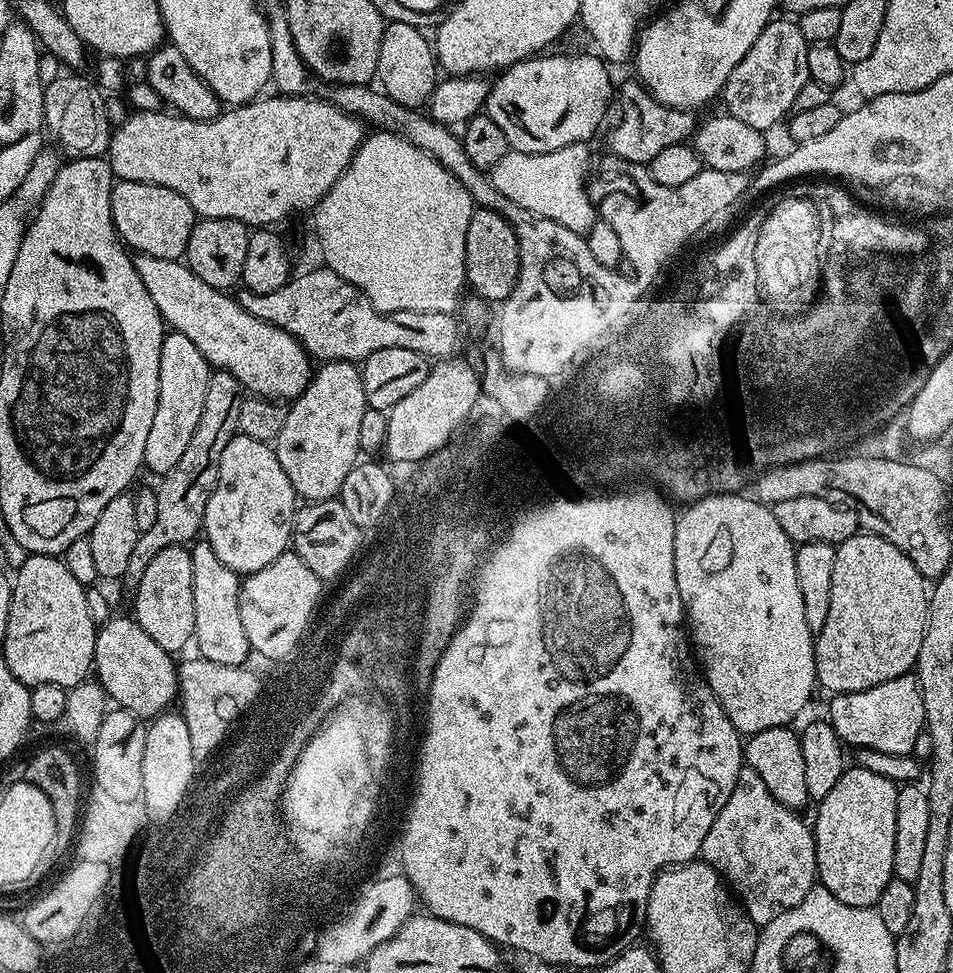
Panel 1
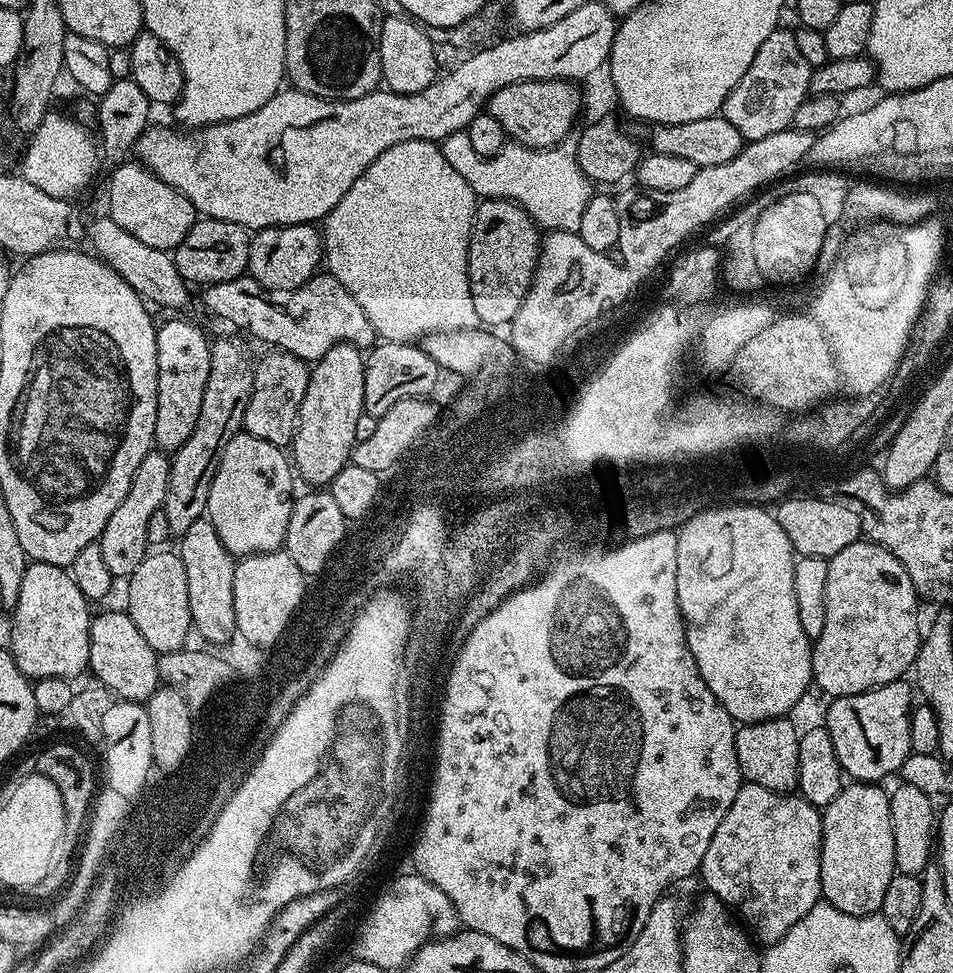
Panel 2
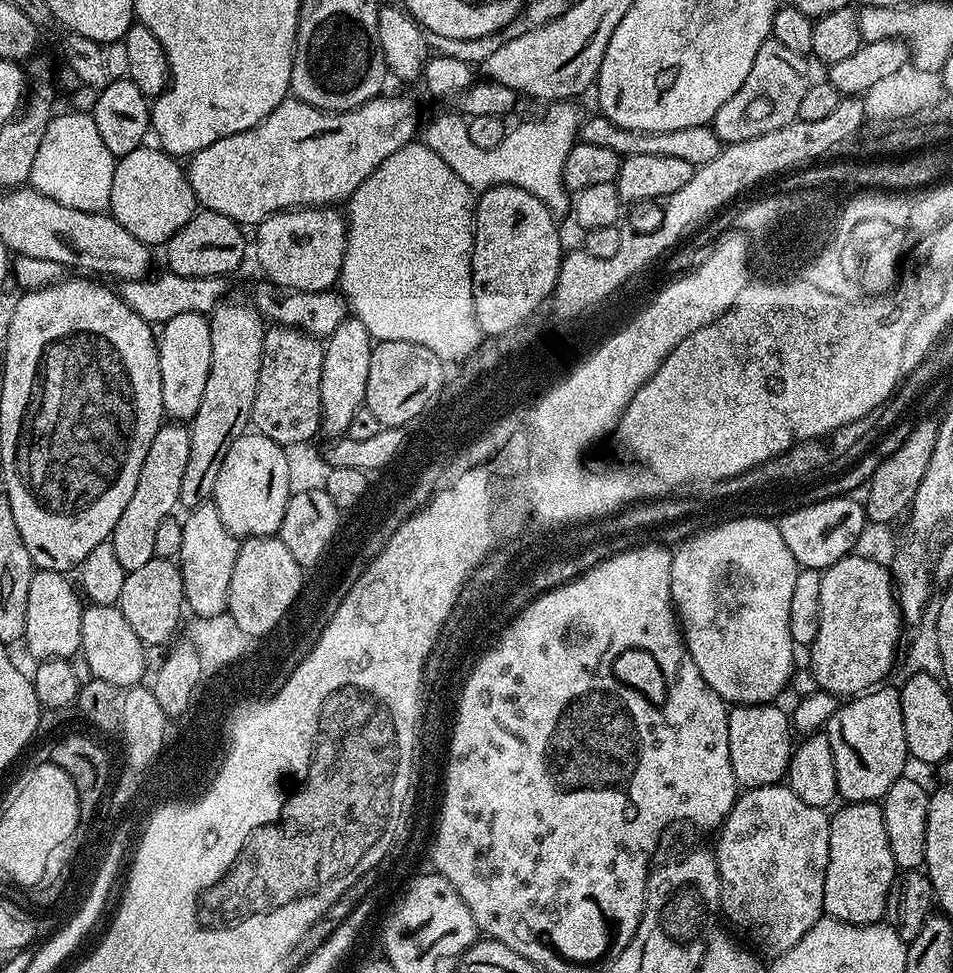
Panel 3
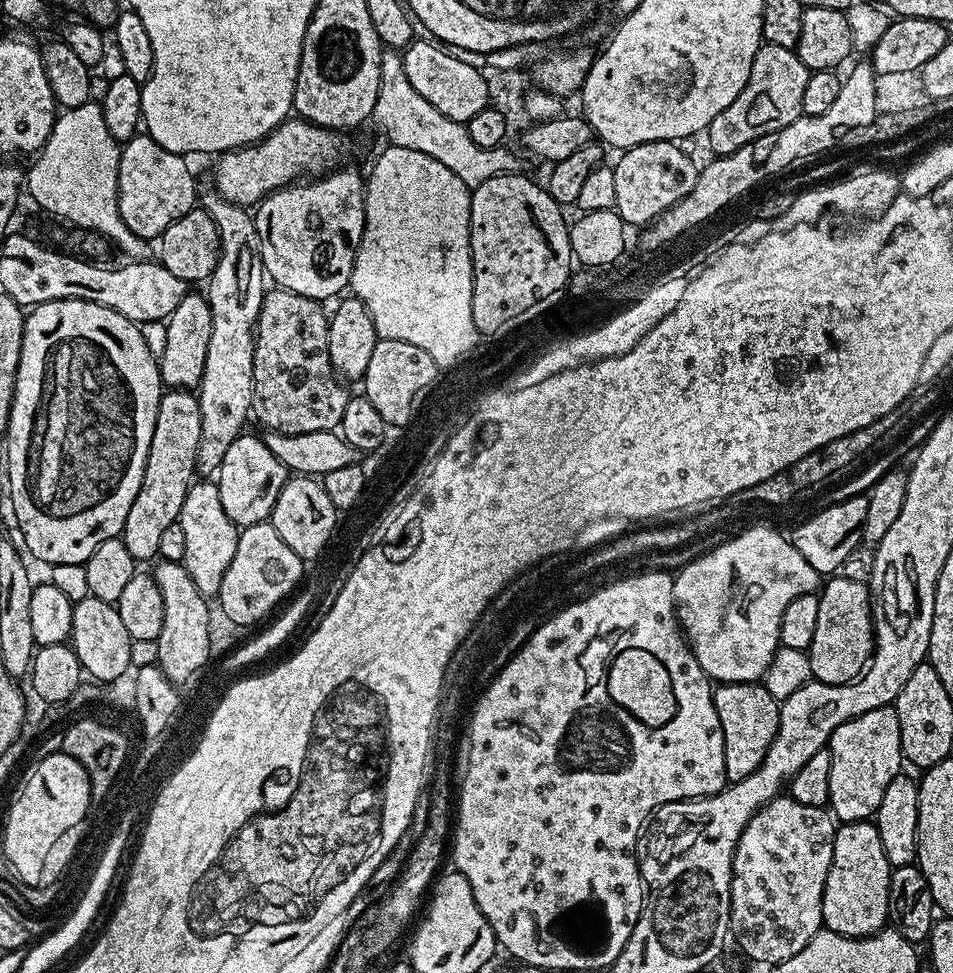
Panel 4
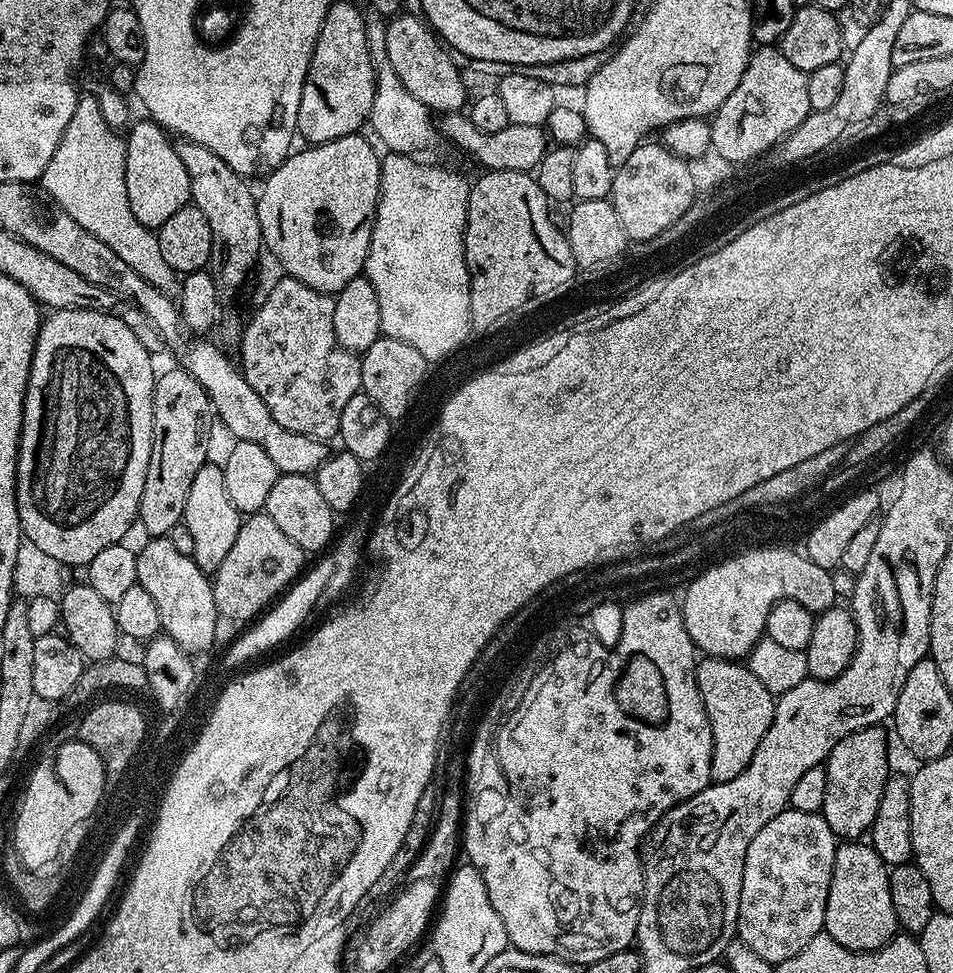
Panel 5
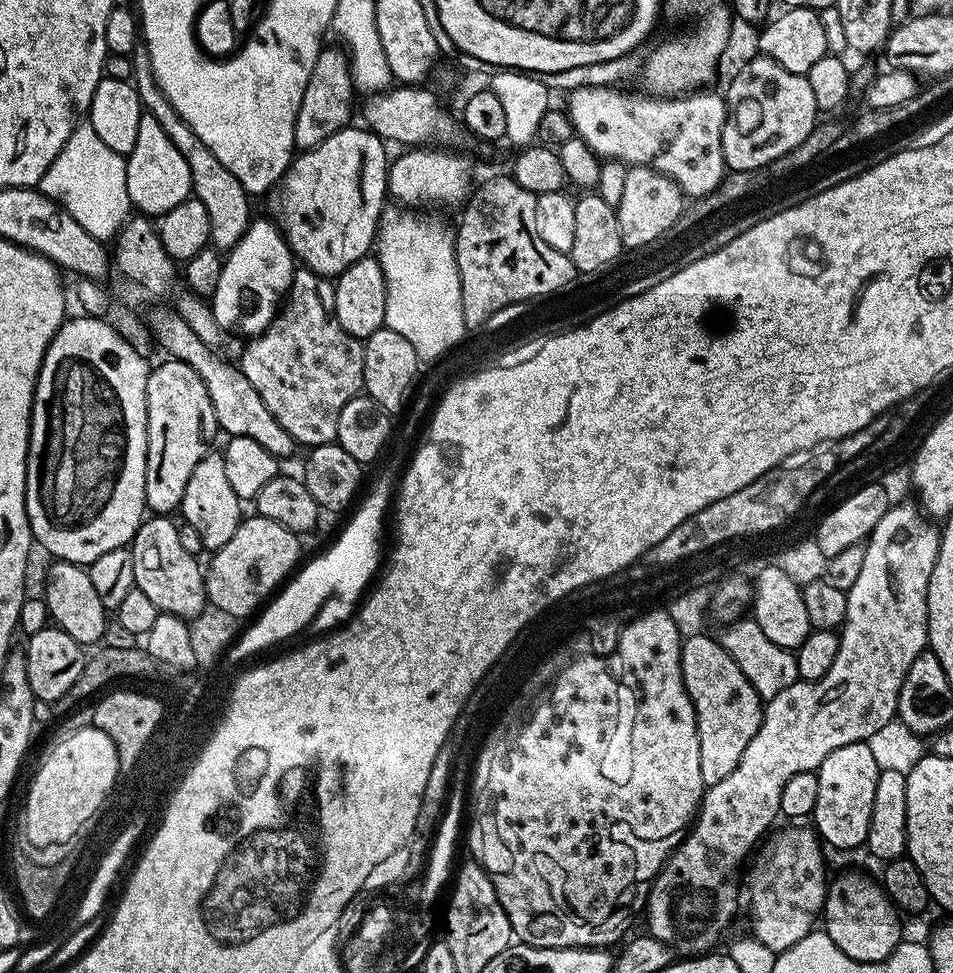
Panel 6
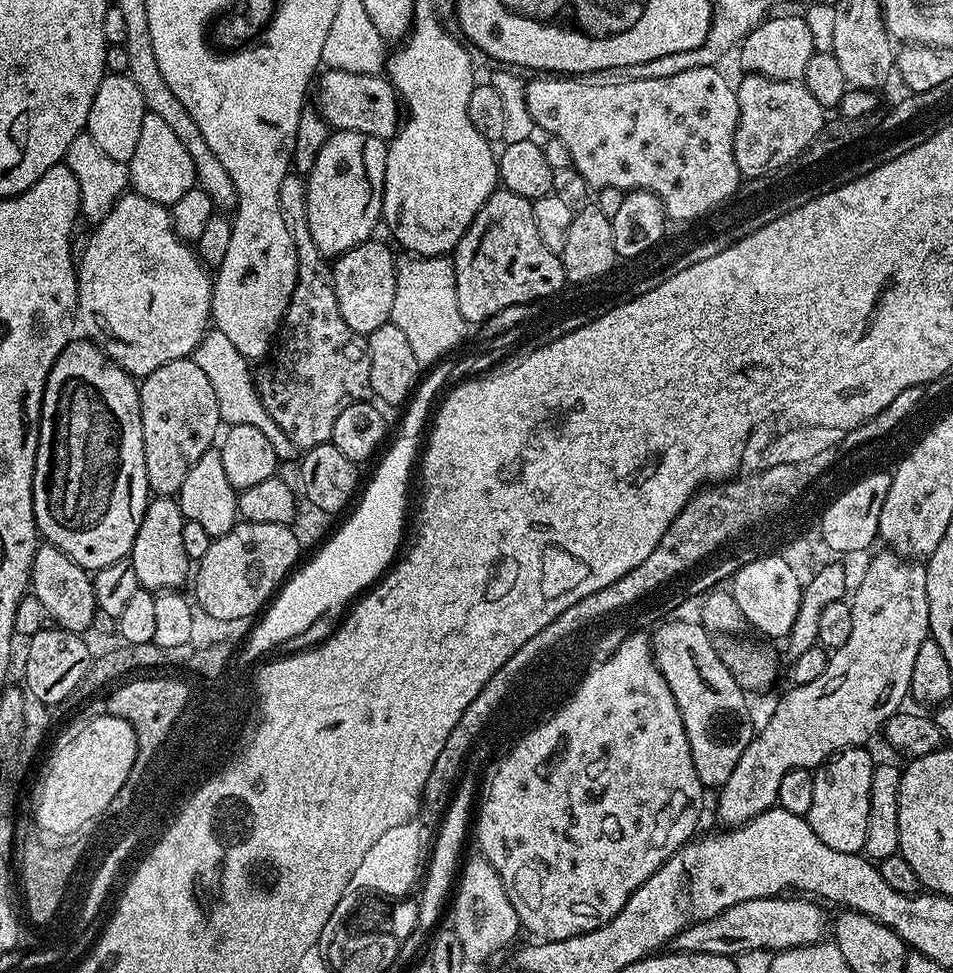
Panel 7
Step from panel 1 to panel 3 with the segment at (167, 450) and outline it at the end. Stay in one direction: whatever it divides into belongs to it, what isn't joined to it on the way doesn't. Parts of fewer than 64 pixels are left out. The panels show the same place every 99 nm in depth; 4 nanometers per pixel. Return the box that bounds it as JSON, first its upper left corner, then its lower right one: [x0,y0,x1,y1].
[158,312,210,422]

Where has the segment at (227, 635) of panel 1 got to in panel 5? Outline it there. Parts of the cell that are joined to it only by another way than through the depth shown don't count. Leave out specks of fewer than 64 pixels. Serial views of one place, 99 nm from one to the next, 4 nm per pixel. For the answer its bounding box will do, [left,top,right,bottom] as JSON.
[183,462,242,574]

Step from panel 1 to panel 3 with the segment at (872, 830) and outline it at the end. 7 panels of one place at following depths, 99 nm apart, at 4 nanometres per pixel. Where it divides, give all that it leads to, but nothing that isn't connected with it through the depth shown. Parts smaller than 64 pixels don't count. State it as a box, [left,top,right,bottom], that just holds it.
[824,800,898,924]

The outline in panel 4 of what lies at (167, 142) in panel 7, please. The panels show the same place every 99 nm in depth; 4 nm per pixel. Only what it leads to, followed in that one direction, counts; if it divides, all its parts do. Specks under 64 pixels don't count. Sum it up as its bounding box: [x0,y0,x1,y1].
[118,134,198,242]

